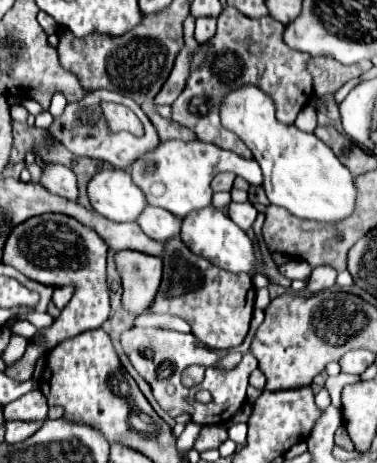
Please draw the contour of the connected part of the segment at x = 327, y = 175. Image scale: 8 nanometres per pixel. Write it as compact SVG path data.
M241 85L223 97L219 115L223 127L243 139L259 163L263 171L263 189L269 203L285 207L301 219L335 223L343 217L349 217L357 195L353 185L355 177L313 133L305 133L295 125L277 121L271 95L255 85Z

